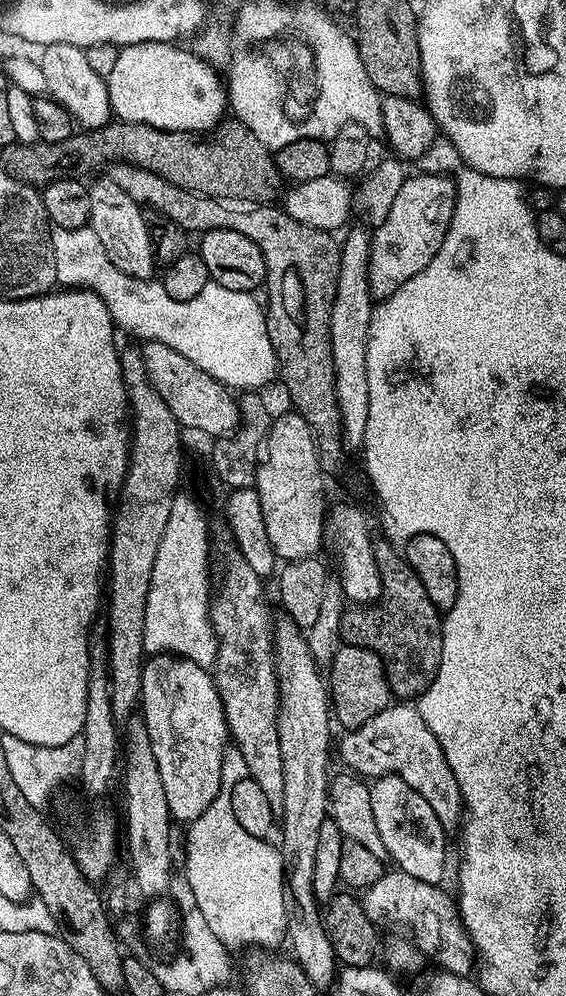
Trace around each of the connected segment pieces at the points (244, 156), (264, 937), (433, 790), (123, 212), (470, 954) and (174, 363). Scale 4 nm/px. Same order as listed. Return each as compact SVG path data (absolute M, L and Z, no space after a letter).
M235 118L225 119L216 125L207 134L202 132L175 132L174 130L162 130L149 124L125 124L123 122L109 122L103 128L77 131L66 142L54 142L45 144L37 142L34 144L15 143L2 149L2 162L16 175L19 180L32 185L37 190L43 190L48 184L55 180L68 177L84 178L87 172L95 168L103 169L113 162L121 164L133 164L135 168L145 168L158 178L166 178L174 186L178 186L187 192L197 192L200 196L210 196L221 202L240 202L245 200L248 206L268 206L281 191L282 177L273 149L267 148L240 120Z
M235 750L225 751L222 778L218 781L221 792L214 798L212 807L187 825L187 856L183 871L190 890L194 890L198 910L202 910L206 922L210 922L210 930L214 930L225 946L252 944L248 946L264 949L285 939L290 924L284 904L281 849L267 848L263 839L246 834L242 826L231 819L216 820L216 812L228 812L232 788L246 779L249 779L248 767L242 754Z
M396 702L374 714L370 722L343 733L340 756L361 777L375 778L385 774L400 776L411 788L430 802L438 822L445 826L459 825L462 820L462 801L458 782L442 754L442 746L434 738L430 726L420 717L419 707L408 702Z
M101 178L96 185L92 184L88 192L92 211L90 227L101 239L110 262L127 276L149 279L154 274L153 270L156 270L156 263L152 240L148 234L148 221L141 205L136 204L134 198L130 198L130 194L118 186L118 182L107 178Z
M399 870L385 871L378 882L374 882L363 893L362 903L364 911L371 920L380 922L384 920L397 920L408 928L420 928L428 920L428 912L436 919L436 940L444 948L444 960L452 964L452 972L460 977L467 977L474 964L474 949L472 940L464 931L464 925L460 923L457 909L451 895L443 892L440 884L422 882L418 878L410 878L410 874Z
M149 340L143 345L146 370L152 385L162 394L166 406L170 406L174 418L181 429L193 428L196 432L205 432L211 438L223 438L232 435L240 427L240 405L237 397L224 385L219 384L206 370L194 366L182 354L157 340Z

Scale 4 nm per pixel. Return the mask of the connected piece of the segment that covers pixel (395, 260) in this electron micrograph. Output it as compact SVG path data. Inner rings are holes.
M424 172L420 176L409 175L402 182L402 190L398 190L398 195L390 206L390 214L381 224L375 225L371 233L372 245L368 251L368 281L373 297L383 298L394 294L398 286L410 282L414 274L426 270L430 266L430 258L438 254L442 242L446 238L446 230L450 226L450 218L456 206L456 181L451 176L438 176L435 172Z

